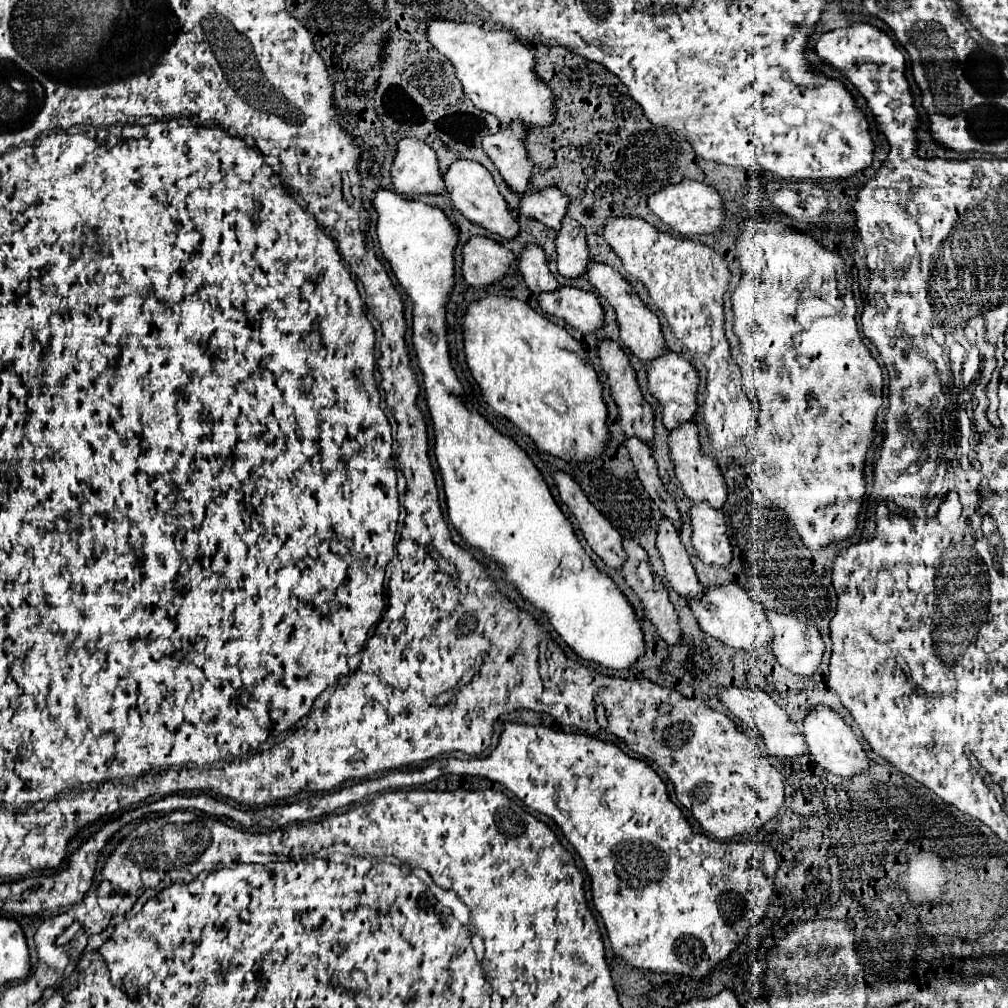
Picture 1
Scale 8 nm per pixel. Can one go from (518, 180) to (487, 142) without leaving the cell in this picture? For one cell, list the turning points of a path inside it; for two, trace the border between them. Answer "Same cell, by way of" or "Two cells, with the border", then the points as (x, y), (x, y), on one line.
Same cell, by way of (492, 152)

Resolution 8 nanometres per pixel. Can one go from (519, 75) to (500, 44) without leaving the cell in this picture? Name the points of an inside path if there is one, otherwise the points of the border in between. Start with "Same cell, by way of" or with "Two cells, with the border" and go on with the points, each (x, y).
Same cell, by way of (510, 60)

